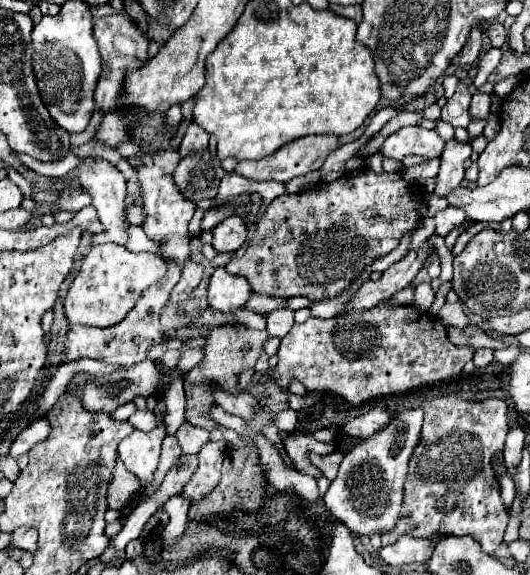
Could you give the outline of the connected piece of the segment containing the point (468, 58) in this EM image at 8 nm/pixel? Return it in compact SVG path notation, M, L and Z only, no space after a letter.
M474 25L470 35L468 35L468 41L466 41L464 49L452 59L452 63L454 65L472 65L472 63L478 61L480 51L482 51L482 27Z

